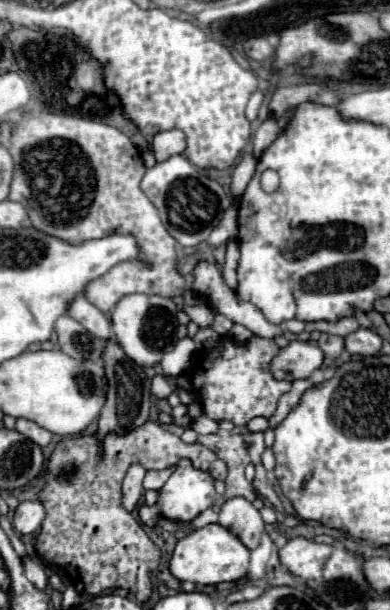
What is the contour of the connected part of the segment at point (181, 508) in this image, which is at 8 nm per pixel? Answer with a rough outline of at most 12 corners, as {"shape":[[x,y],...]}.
{"shape":[[184,458],[158,492],[162,516],[192,522],[216,502],[212,476]]}

